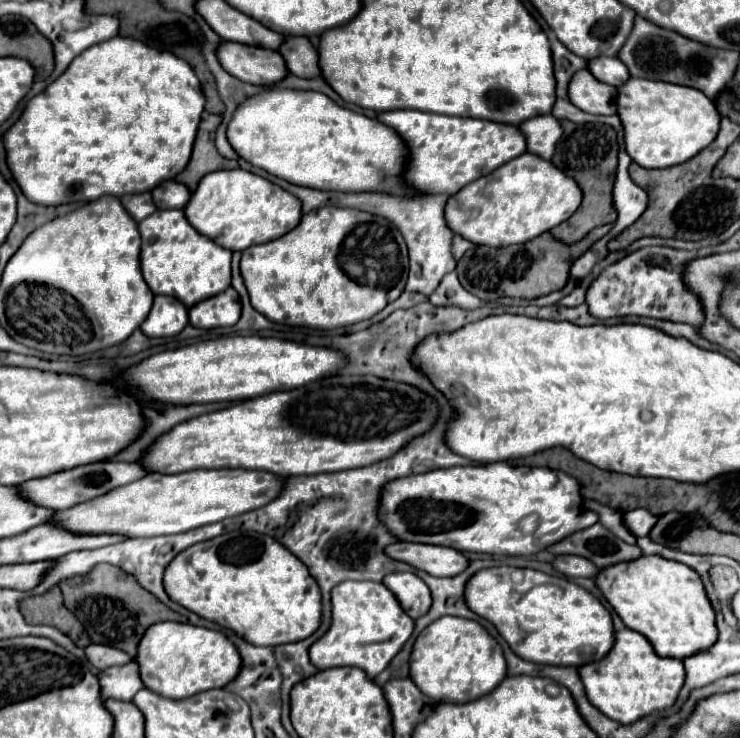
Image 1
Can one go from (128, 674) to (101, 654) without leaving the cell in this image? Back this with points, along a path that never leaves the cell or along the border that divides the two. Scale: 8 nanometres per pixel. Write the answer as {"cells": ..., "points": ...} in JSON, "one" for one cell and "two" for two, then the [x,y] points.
{"cells":"two","points":[[96,672],[100,672],[101,670],[113,667],[114,665],[125,665],[126,663],[130,663],[130,661],[134,660]]}

